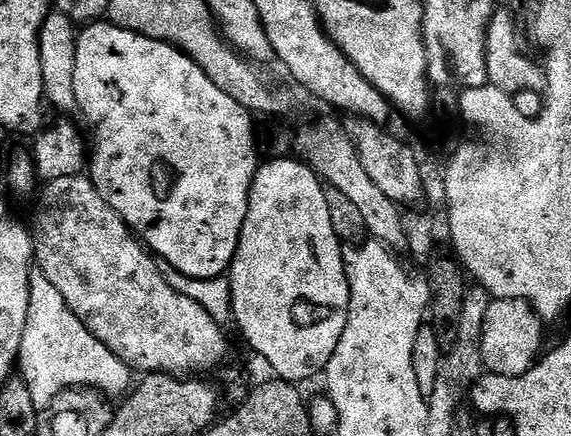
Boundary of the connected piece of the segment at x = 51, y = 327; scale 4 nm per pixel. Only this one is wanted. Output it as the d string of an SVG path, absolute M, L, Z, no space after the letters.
M38 268L32 270L29 280L29 314L25 332L18 372L30 388L36 407L49 406L62 391L74 386L91 386L105 396L129 393L134 382L132 367L88 331L87 324L68 307L58 288L54 288Z

